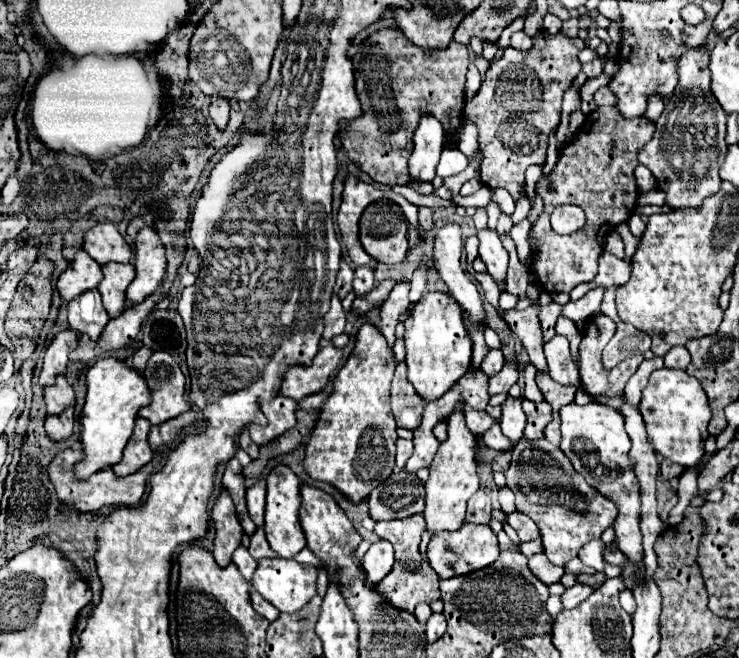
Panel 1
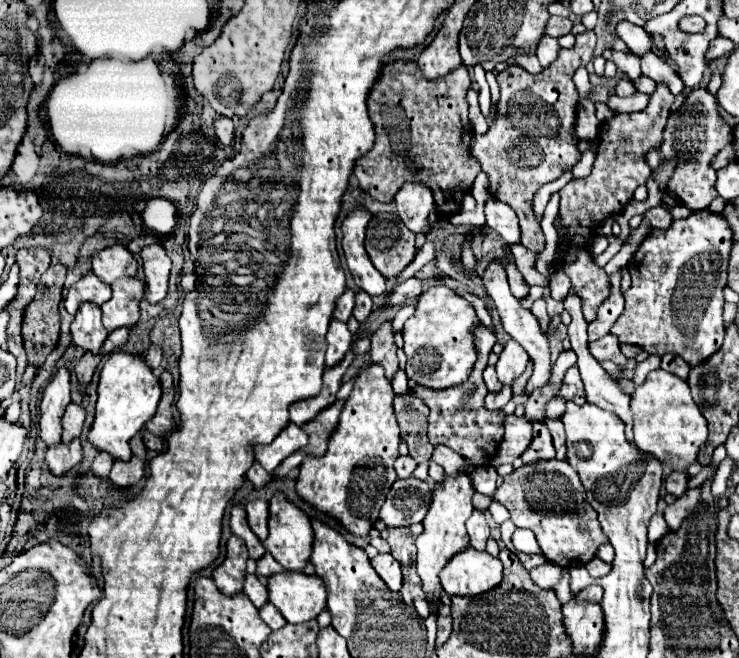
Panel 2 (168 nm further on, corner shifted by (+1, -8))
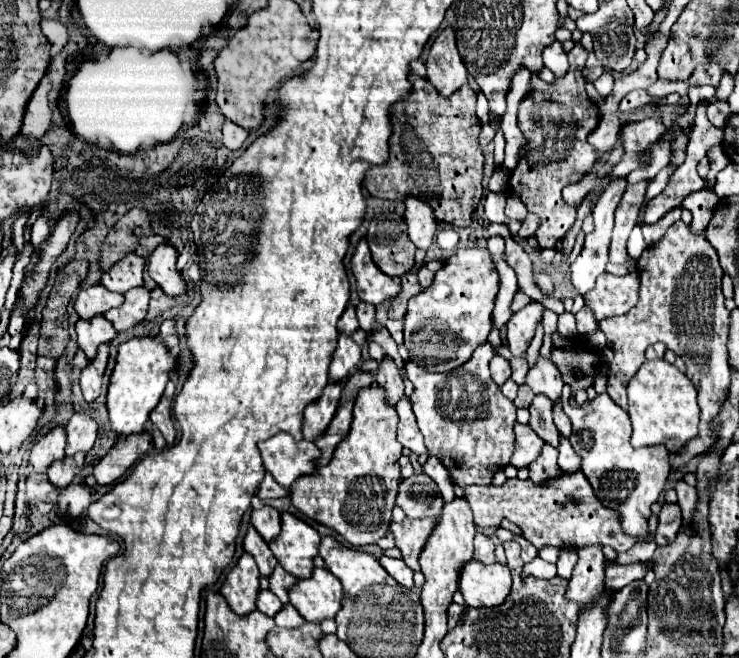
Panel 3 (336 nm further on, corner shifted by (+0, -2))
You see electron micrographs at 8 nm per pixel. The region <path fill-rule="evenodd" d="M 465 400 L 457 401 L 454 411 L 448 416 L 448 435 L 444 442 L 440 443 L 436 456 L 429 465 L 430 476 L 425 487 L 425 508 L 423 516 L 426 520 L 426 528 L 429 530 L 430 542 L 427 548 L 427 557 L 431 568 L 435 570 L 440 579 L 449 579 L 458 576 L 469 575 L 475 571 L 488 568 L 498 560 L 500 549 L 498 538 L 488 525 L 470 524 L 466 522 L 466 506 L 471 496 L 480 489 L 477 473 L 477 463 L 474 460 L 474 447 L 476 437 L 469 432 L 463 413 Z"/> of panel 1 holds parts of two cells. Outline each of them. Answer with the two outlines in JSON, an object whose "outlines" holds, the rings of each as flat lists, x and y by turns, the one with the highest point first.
{"outlines":[[[465,400,457,401,454,411,448,416,448,435,444,442,440,443,436,456,429,465,430,476,425,487,425,508,423,516,426,520,426,528,430,536,441,532,454,532,461,529,463,523,466,523,466,506,471,496,480,489,479,478,477,473,477,463,474,460,474,447,476,447,476,437,469,432,463,413]],[[466,522,457,531,441,532,430,539,427,548,428,563,440,579,469,575,469,573,488,568,498,560,500,555,498,538,488,525]]]}

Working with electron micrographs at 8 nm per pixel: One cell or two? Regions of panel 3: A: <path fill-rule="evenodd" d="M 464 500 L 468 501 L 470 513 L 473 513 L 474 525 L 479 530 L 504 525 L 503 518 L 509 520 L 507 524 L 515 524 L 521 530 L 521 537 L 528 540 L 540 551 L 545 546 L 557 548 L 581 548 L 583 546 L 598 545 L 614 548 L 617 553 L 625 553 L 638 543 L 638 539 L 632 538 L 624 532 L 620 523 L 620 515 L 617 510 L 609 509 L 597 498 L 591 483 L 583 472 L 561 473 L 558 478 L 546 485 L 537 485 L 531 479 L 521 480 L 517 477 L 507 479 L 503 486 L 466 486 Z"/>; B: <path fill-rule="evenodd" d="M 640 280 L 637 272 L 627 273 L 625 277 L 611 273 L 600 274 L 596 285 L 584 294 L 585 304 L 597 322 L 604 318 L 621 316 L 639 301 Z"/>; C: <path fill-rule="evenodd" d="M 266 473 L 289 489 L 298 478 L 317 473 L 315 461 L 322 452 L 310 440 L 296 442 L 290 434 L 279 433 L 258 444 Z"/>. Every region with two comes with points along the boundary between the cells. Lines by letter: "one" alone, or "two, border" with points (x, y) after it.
A: one
B: one
C: one

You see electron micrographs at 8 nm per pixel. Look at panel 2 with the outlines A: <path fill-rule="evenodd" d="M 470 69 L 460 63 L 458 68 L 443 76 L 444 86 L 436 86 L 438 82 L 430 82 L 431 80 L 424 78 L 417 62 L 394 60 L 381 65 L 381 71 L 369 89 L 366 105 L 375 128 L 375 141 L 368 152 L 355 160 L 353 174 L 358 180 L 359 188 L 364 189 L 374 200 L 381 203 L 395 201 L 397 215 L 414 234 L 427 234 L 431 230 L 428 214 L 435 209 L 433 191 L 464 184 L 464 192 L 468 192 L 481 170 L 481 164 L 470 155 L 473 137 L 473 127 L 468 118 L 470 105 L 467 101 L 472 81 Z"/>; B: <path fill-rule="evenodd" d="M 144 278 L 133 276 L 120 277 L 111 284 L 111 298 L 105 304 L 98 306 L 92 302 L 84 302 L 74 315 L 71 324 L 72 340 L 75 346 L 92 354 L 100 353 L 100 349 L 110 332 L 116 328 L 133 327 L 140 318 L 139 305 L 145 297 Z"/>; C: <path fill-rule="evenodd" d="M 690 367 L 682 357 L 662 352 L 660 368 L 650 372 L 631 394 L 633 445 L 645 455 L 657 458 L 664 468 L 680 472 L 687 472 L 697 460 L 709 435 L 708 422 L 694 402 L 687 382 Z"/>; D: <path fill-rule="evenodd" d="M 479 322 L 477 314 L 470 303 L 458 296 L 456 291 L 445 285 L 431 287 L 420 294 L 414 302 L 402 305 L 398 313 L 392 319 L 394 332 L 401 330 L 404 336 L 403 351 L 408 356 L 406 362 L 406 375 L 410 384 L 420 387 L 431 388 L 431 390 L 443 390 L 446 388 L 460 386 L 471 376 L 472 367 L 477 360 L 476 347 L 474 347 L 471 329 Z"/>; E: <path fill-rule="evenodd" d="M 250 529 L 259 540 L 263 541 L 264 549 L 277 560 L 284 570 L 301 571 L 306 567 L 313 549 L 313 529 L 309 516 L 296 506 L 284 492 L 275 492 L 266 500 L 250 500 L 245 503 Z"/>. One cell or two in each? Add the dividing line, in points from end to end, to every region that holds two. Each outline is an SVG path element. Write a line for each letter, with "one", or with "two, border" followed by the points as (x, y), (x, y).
A: two, border (432, 191), (423, 181), (406, 181), (395, 194), (394, 200)
B: two, border (101, 306), (101, 324), (108, 333)
C: two, border (660, 368), (675, 373), (686, 380)
D: two, border (414, 302), (414, 312), (403, 323), (401, 329)
E: two, border (269, 501), (268, 533), (262, 540)

